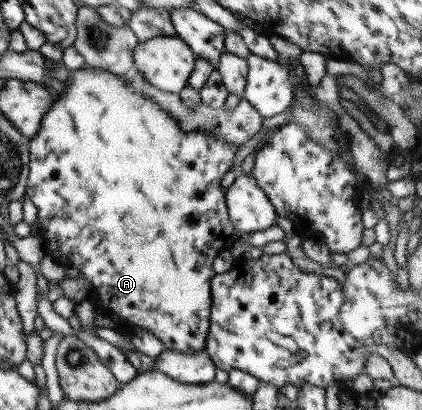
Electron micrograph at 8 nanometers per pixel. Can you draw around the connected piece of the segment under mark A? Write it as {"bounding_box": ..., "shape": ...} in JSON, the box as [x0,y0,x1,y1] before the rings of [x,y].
{"bounding_box":[24,65,236,353],"shape":[[[84,65],[82,68],[70,72],[70,77],[68,81],[64,83],[63,93],[58,94],[53,102],[50,104],[49,110],[44,113],[41,117],[41,122],[38,131],[30,138],[28,151],[28,173],[26,178],[26,187],[24,190],[25,196],[32,201],[36,210],[38,210],[37,221],[39,222],[39,229],[41,230],[40,235],[42,236],[42,249],[48,257],[52,257],[56,263],[64,265],[65,267],[76,267],[80,272],[80,275],[88,281],[90,284],[90,289],[85,295],[84,299],[91,303],[95,310],[102,310],[104,313],[114,313],[118,315],[119,319],[124,320],[132,327],[136,327],[139,330],[148,331],[152,333],[154,337],[160,340],[160,343],[165,346],[165,349],[171,349],[172,351],[179,351],[180,353],[195,353],[195,351],[201,351],[205,344],[206,334],[209,330],[209,313],[211,308],[211,291],[209,288],[209,281],[215,274],[212,271],[212,259],[216,257],[216,254],[223,249],[229,249],[236,239],[233,235],[233,229],[228,220],[228,214],[226,214],[226,204],[224,201],[223,188],[220,188],[219,181],[220,178],[226,173],[226,171],[233,168],[232,159],[236,155],[236,146],[231,146],[226,142],[223,142],[220,138],[217,138],[212,132],[201,132],[198,130],[188,130],[187,132],[182,131],[181,127],[177,124],[176,120],[170,114],[167,114],[152,98],[145,96],[140,90],[137,90],[134,86],[126,85],[124,79],[120,79],[120,76],[112,75],[108,71],[100,71],[100,69],[94,69],[92,67],[87,67]]]}

